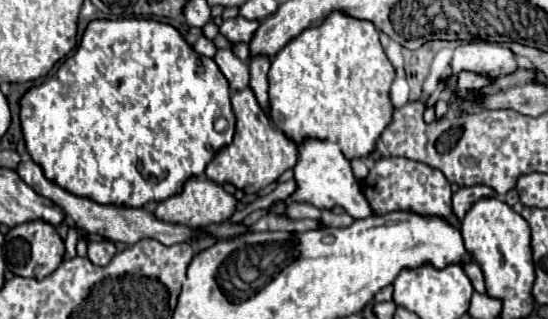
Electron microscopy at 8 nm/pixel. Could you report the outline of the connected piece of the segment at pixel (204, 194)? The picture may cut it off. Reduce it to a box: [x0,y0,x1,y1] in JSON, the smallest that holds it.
[154,177,236,227]

